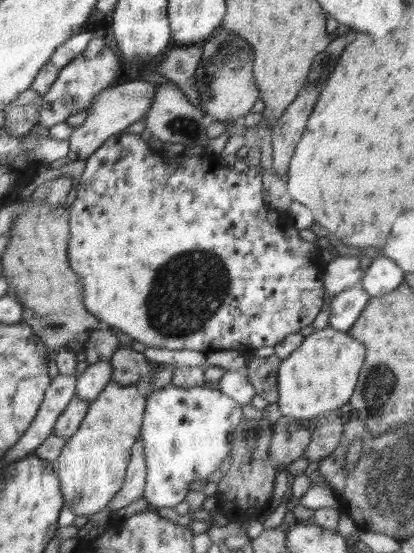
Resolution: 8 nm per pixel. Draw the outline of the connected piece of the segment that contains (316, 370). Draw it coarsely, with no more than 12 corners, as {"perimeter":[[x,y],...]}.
{"perimeter":[[330,326],[281,360],[280,413],[346,405],[366,349]]}

